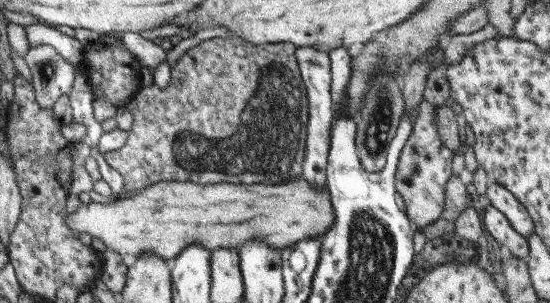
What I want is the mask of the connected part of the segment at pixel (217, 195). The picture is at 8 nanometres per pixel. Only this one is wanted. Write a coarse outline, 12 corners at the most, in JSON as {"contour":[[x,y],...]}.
{"contour":[[159,181],[66,214],[119,254],[283,250],[329,231],[327,186]]}

